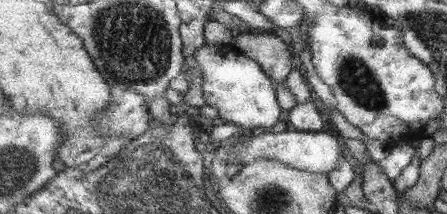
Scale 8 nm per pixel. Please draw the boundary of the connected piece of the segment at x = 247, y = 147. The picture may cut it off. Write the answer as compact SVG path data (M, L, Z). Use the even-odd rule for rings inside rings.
M293 130L278 133L267 133L263 132L260 136L251 138L248 142L237 143L235 145L230 145L221 147L217 149L217 156L219 159L225 161L227 165L230 165L231 162L238 164L239 162L244 163L244 165L253 163L259 158L275 158L283 163L286 163L288 166L293 168L300 169L301 171L308 171L309 173L331 173L334 169L337 169L337 166L342 162L342 159L345 156L349 156L347 153L344 153L343 141L339 141L336 133L330 133L329 130L323 132L306 132L303 130Z

